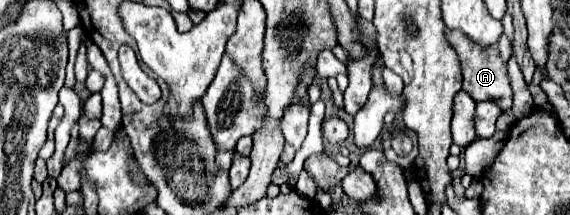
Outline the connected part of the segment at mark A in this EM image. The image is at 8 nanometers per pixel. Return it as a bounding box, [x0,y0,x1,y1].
[446,31,512,111]

